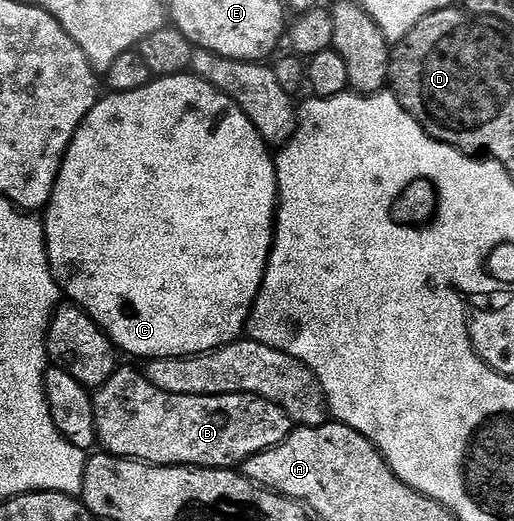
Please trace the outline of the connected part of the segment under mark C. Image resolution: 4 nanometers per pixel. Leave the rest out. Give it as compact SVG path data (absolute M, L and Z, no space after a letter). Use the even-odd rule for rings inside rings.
M194 73L152 78L133 93L107 93L81 121L63 158L51 199L45 208L43 229L47 232L47 256L59 290L80 307L101 330L107 333L120 352L136 355L142 361L165 357L187 358L216 351L244 334L251 306L265 277L271 246L275 240L275 212L279 206L279 186L272 148L257 133L253 121L225 93L198 79Z

